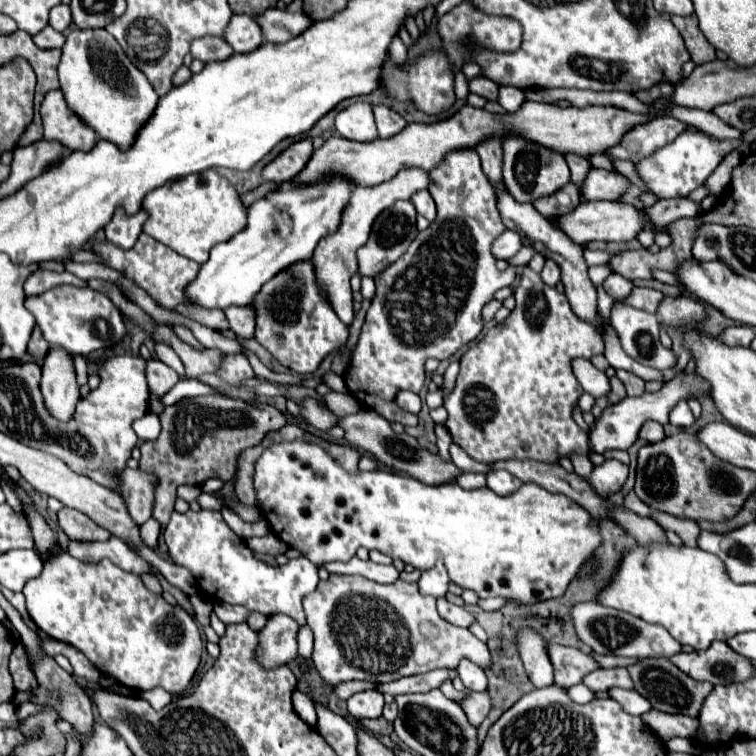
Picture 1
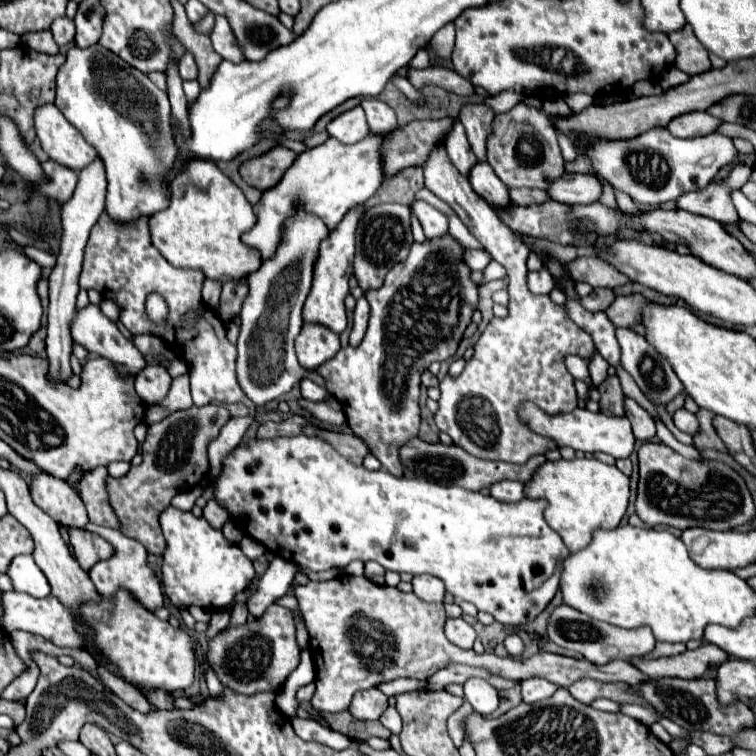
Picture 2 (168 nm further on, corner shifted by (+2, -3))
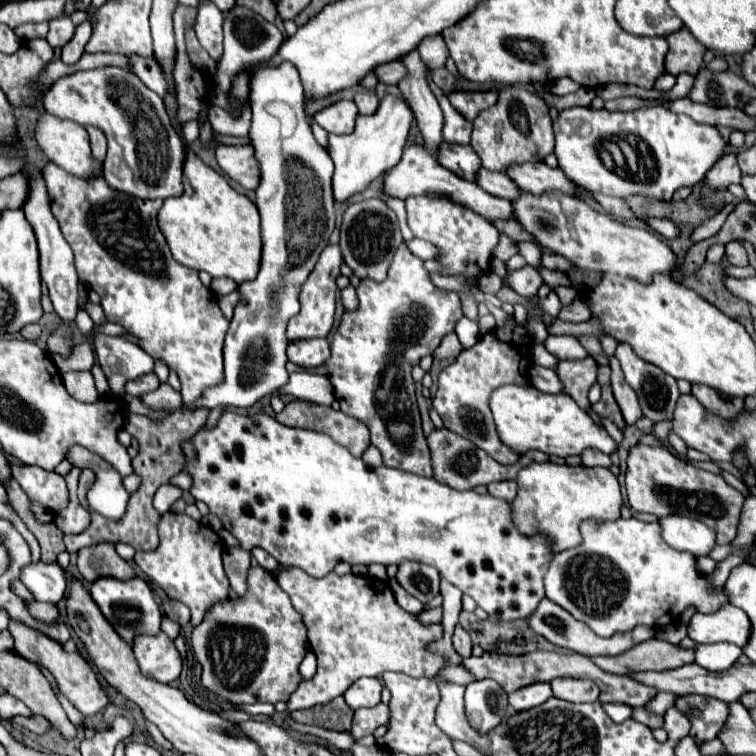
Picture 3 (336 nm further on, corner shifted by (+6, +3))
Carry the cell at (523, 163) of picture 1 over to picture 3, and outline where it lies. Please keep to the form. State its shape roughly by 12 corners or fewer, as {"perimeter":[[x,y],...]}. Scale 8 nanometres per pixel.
{"perimeter":[[502,86],[474,120],[470,146],[488,170],[554,150],[546,102]]}

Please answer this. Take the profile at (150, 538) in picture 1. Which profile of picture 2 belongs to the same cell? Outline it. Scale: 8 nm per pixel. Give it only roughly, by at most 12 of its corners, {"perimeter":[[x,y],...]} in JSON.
{"perimeter":[[91,522],[84,529],[113,539],[114,554],[94,564],[102,596],[128,588],[150,612],[164,602],[162,584],[142,544]]}

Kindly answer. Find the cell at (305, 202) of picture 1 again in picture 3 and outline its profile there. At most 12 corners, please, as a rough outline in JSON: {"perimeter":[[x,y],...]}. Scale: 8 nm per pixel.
{"perimeter":[[386,94],[350,136],[328,136],[334,200],[396,166],[412,108]]}

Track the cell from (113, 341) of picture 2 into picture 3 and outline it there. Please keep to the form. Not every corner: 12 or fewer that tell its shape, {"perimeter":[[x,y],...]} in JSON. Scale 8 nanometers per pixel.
{"perimeter":[[94,334],[112,392],[154,372],[154,358],[124,338]]}

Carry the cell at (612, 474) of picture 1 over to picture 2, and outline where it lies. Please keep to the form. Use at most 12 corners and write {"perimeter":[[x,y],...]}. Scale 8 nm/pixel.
{"perimeter":[[592,456],[546,462],[526,496],[570,552],[616,528],[630,478]]}

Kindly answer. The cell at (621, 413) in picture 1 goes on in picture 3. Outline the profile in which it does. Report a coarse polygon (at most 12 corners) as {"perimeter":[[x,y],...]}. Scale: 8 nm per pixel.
{"perimeter":[[508,384],[490,410],[498,438],[524,454],[616,450],[566,394]]}

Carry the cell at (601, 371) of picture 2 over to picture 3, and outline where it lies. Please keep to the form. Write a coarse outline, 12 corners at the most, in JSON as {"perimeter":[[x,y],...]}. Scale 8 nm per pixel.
{"perimeter":[[592,358],[558,360],[562,392],[586,412],[596,382]]}

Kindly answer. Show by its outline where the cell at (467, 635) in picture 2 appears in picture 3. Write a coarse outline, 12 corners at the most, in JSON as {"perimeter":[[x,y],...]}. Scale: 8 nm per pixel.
{"perimeter":[[456,626],[452,642],[462,658],[472,654],[472,640]]}

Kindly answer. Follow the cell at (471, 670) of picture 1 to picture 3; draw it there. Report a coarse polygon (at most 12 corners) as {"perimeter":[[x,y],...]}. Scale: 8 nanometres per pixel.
{"perimeter":[[494,680],[466,686],[466,718],[478,734],[508,710]]}

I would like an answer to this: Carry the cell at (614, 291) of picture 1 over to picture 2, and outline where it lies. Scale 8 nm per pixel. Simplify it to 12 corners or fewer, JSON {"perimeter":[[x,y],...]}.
{"perimeter":[[594,288],[580,298],[586,310],[606,310],[616,298],[614,290]]}

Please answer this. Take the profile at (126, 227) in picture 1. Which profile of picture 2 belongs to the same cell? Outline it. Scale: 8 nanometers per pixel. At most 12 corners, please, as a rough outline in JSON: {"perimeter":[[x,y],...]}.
{"perimeter":[[72,46],[54,104],[96,148],[116,224],[168,206],[166,92]]}

